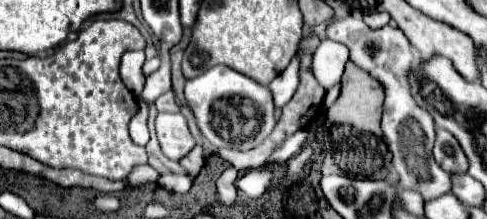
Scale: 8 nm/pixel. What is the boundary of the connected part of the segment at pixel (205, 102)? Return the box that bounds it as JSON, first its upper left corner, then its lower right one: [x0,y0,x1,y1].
[186,66,276,150]

